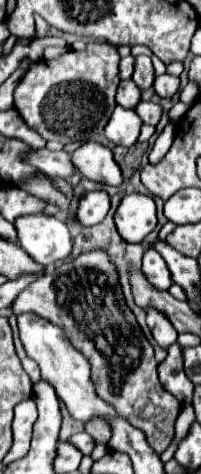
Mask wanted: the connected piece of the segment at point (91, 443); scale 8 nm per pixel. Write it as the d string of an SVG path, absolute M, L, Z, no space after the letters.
M79 432L79 434L71 436L69 442L73 442L83 454L91 454L91 450L95 448L95 438L91 438L87 432Z

